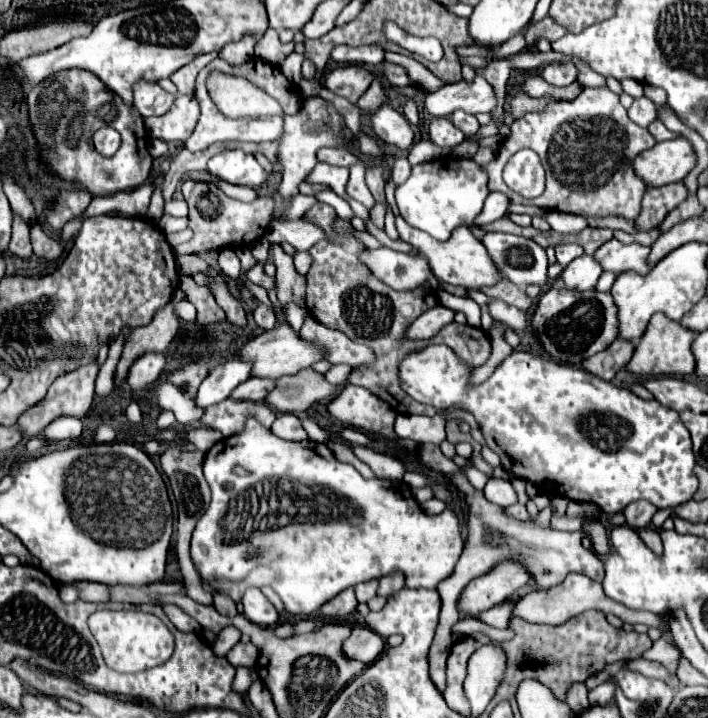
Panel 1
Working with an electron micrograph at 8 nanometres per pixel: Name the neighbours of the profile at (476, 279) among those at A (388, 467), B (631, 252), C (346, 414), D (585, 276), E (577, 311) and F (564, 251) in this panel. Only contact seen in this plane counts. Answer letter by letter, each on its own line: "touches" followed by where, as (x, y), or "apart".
A: apart
B: apart
C: apart
D: apart
E: apart
F: apart

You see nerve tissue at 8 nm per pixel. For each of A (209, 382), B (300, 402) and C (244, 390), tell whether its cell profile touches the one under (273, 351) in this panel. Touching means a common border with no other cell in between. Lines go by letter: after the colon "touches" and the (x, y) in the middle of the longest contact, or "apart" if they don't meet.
A: touches (246, 362)
B: touches (293, 373)
C: touches (263, 377)

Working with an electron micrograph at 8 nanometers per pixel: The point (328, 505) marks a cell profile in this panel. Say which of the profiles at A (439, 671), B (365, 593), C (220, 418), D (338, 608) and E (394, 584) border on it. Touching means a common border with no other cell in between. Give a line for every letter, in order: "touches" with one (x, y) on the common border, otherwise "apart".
A: touches (455, 564)
B: touches (365, 581)
C: touches (244, 427)
D: touches (333, 597)
E: touches (392, 573)

